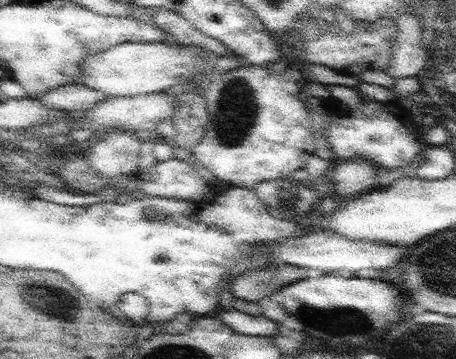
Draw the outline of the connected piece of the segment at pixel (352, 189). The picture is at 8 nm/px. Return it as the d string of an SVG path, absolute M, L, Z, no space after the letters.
M368 161L336 162L327 178L332 182L334 194L345 199L370 192L379 183L381 166Z

